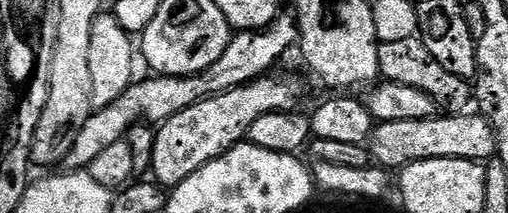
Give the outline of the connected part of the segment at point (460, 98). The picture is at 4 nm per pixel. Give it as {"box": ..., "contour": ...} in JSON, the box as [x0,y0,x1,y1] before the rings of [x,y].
{"box":[379,36,473,115],"contour":[[[418,36],[382,42],[379,46],[379,72],[383,81],[401,83],[405,87],[415,87],[417,91],[423,91],[425,95],[432,97],[436,106],[447,115],[468,112],[473,101],[472,82],[441,67],[441,63],[437,63],[437,59],[429,55],[429,47],[425,47],[425,43],[419,40]]]}

